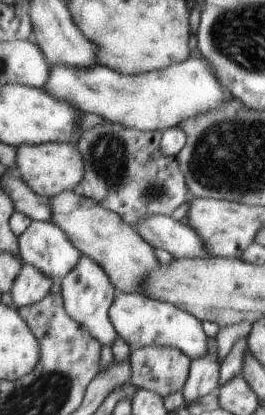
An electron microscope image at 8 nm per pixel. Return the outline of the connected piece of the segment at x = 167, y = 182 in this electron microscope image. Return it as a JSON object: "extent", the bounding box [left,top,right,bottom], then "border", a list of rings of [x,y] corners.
{"extent":[75,121,185,226],"border":[[[109,121],[83,131],[75,142],[85,162],[85,178],[79,192],[107,210],[116,212],[124,221],[134,226],[151,215],[171,216],[171,212],[185,202],[185,178],[179,170],[177,159],[174,156],[164,156],[161,142],[162,131],[142,131]]]}

